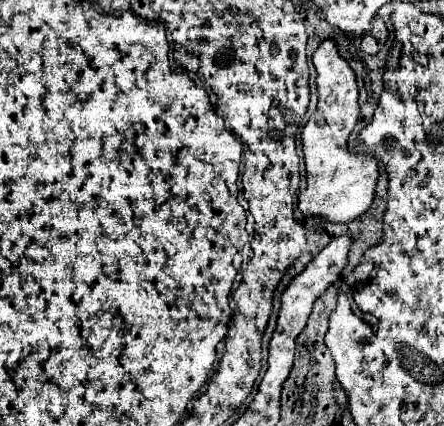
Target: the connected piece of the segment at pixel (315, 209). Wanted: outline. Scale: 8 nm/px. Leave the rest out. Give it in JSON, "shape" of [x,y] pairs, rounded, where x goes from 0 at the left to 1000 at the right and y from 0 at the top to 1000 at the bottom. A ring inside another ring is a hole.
{"shape":[[[727,94],[705,127],[705,150],[714,164],[714,211],[718,249],[714,263],[696,277],[678,310],[691,437],[673,451],[673,493],[682,502],[727,507],[741,521],[791,521],[822,502],[840,474],[845,432],[854,418],[849,380],[831,362],[786,357],[782,324],[809,277],[809,207],[800,169],[764,131],[750,94]]]}

